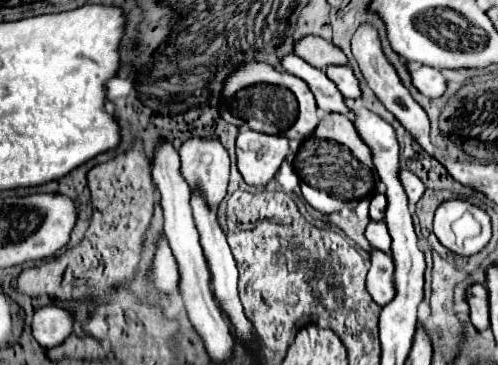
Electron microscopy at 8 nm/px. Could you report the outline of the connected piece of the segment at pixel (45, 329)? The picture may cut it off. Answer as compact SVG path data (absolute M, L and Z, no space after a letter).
M58 305L42 307L34 313L32 335L46 349L60 345L70 333L74 325L74 315Z

